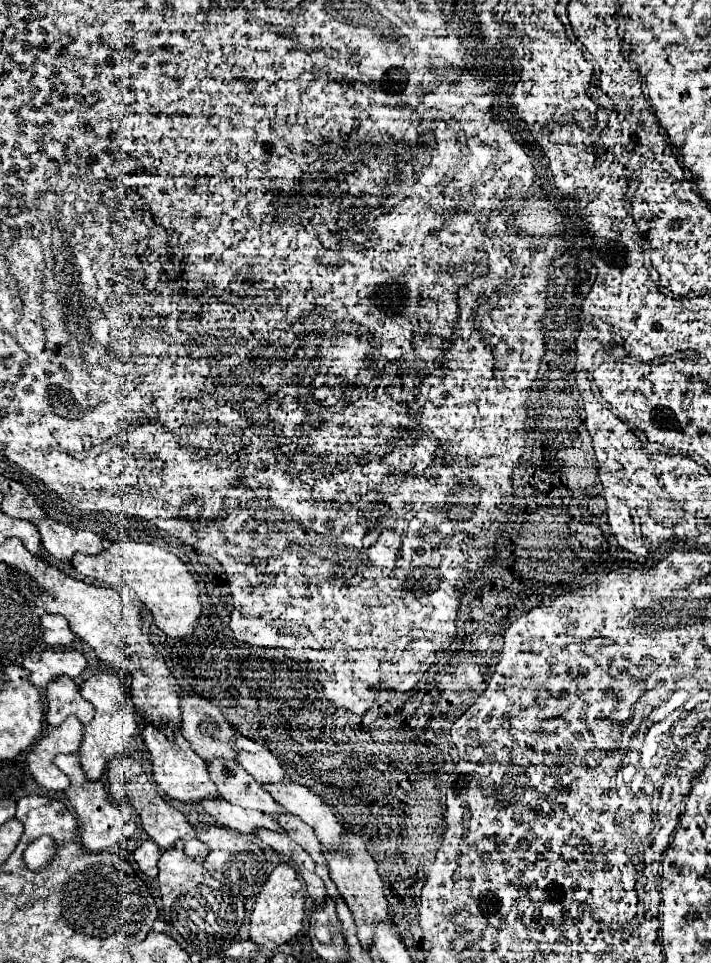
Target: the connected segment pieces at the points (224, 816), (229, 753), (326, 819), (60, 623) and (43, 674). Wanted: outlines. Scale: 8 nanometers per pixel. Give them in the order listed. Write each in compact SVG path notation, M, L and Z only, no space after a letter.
M221 797L207 799L207 801L199 801L199 805L201 805L203 811L205 811L207 815L211 815L219 825L229 827L229 829L235 829L235 831L239 831L239 833L253 833L253 831L259 829L259 827L265 827L265 829L273 829L273 831L283 833L283 829L279 827L277 821L273 821L271 815L253 811L253 809L243 809L243 807L231 805L231 803L227 803L227 801L223 801Z
M185 689L181 701L181 735L203 759L237 757L233 751L235 729L225 721L223 713L211 701Z
M287 779L287 781L263 785L263 789L271 793L271 797L281 807L285 807L289 813L301 817L309 827L313 827L321 845L325 847L341 845L343 825L337 821L331 809L307 787Z
M43 613L41 615L41 633L43 633L43 641L49 647L59 647L59 645L69 645L73 641L79 641L71 629L69 623L63 615L51 615L51 613Z
M75 649L31 651L23 661L23 667L31 671L29 681L37 689L45 689L47 683L59 675L75 679L85 669L85 665L87 665L85 657Z

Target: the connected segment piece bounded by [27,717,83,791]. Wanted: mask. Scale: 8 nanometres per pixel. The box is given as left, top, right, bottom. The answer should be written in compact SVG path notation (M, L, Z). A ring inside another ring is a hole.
M67 717L59 727L51 729L41 737L27 755L27 767L33 779L51 791L65 791L69 787L69 777L63 775L51 761L61 753L75 753L79 756L79 747L83 739L83 725L77 717Z

